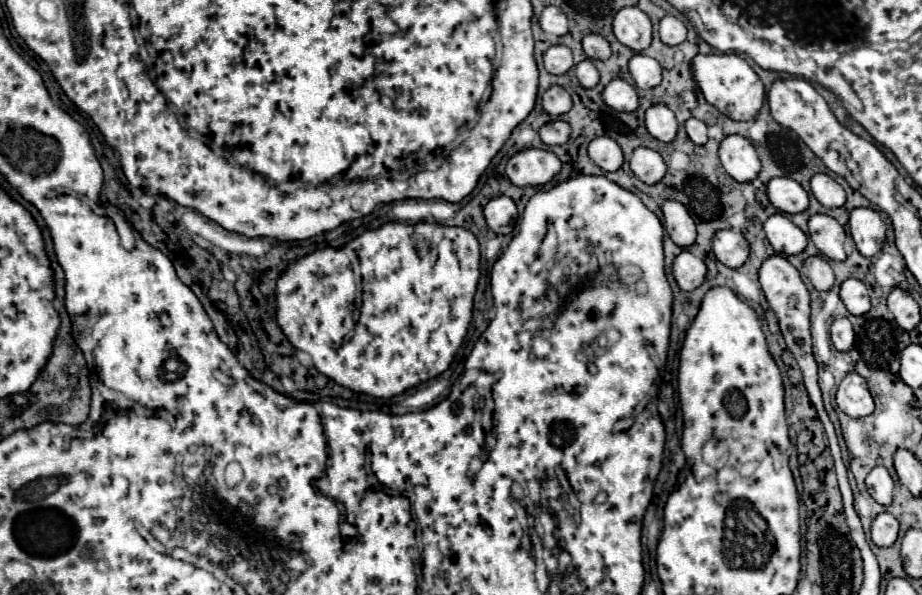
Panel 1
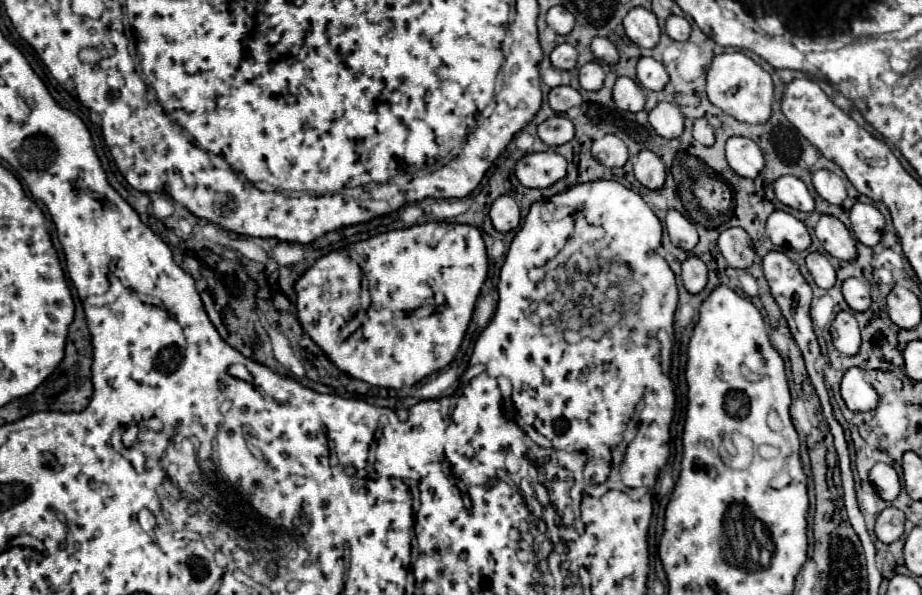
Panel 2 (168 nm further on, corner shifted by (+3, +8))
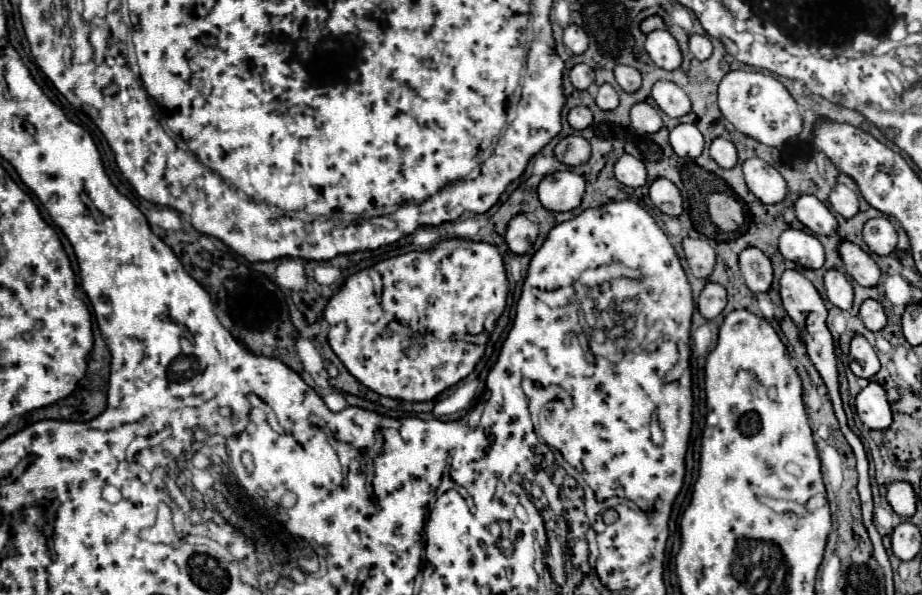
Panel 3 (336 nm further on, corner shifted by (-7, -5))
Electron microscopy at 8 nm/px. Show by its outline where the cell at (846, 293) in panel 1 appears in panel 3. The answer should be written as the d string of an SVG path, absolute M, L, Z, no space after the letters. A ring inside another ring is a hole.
M865 300L861 304L861 320L871 332L879 332L887 324L883 306L877 300Z

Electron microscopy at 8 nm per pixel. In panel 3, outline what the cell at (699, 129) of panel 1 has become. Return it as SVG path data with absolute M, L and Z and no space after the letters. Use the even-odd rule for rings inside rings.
M715 138L711 144L711 158L721 166L721 168L733 168L737 164L737 150L735 146L725 140L725 138Z

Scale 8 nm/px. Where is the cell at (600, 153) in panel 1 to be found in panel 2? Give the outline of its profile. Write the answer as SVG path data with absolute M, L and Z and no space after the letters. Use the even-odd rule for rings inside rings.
M603 135L603 137L595 139L591 145L591 153L599 163L603 163L605 167L611 167L611 169L623 167L629 157L625 143L619 141L619 137L615 137L615 135Z

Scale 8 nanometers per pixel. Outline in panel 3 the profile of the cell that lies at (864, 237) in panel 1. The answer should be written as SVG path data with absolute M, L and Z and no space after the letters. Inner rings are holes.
M873 218L863 228L865 244L879 256L887 256L897 246L897 232L887 218Z

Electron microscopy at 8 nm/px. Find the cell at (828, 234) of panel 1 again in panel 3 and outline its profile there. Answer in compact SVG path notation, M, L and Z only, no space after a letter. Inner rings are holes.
M843 242L839 248L841 260L845 264L845 270L851 274L851 278L861 286L877 286L881 278L881 268L875 264L875 260L863 252L853 242Z

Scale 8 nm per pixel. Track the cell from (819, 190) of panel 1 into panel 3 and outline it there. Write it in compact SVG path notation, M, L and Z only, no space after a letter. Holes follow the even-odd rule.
M837 184L837 188L831 192L829 202L837 214L843 218L853 218L859 212L859 200L853 190L849 190L845 184Z

